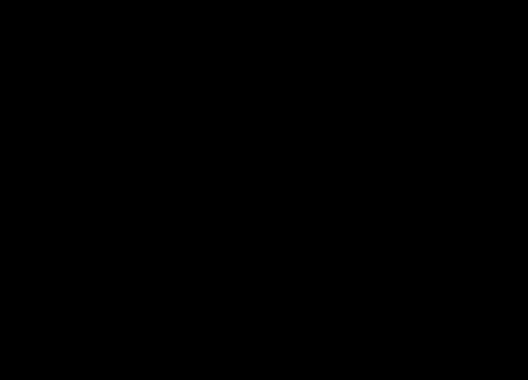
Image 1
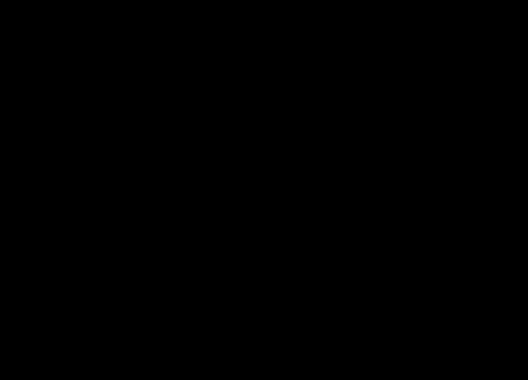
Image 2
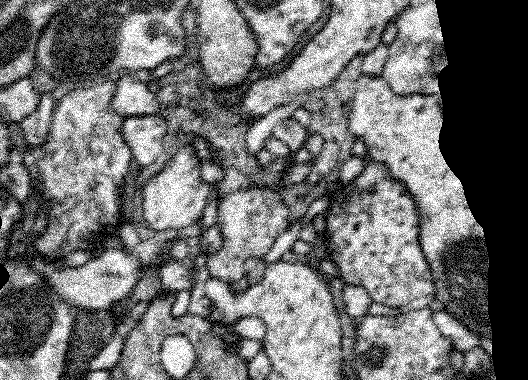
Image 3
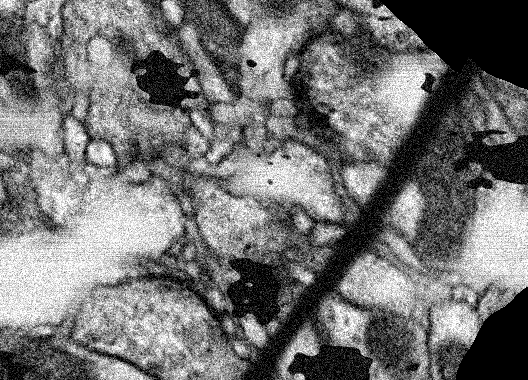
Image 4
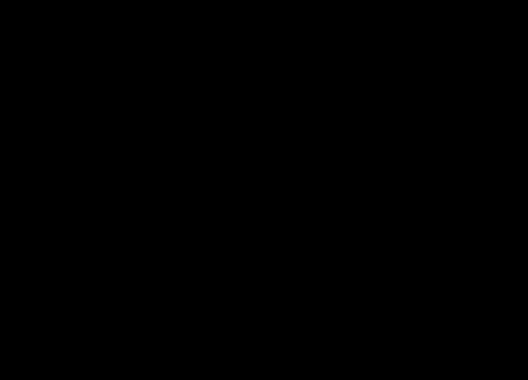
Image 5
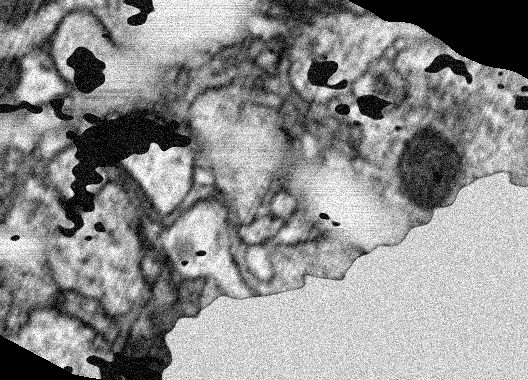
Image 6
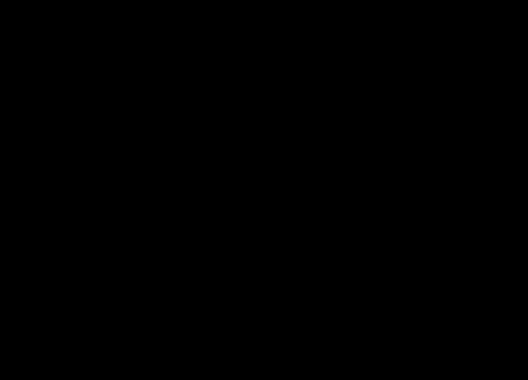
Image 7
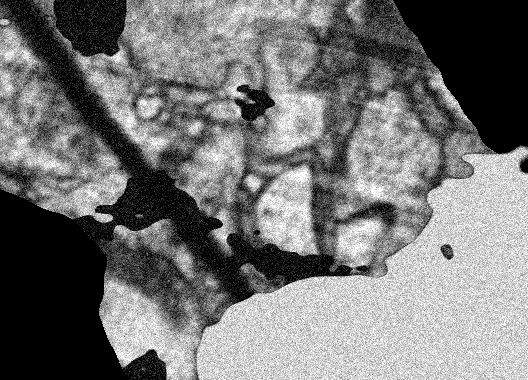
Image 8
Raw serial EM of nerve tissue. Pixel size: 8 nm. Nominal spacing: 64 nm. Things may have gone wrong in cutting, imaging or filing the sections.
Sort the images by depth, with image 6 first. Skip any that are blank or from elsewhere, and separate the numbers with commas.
6, 8, 3, 4

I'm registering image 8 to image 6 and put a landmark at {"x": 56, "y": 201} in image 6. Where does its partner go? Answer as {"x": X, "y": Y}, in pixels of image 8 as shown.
{"x": 396, "y": 223}

